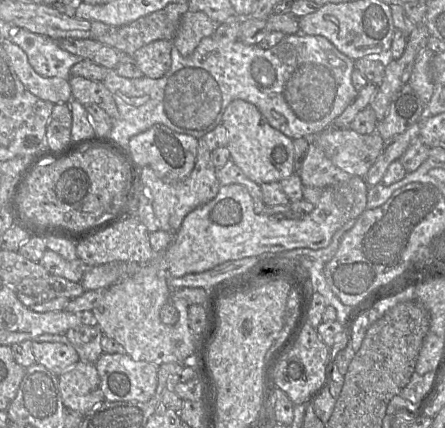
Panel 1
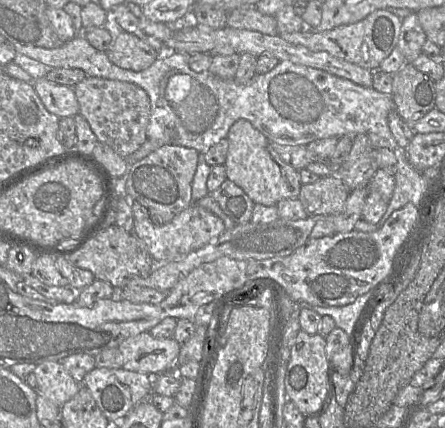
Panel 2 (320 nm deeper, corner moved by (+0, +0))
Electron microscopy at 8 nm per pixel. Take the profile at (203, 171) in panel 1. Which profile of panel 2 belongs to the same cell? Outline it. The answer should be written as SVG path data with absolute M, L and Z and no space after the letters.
M131 201L134 231L133 233L142 240L156 264L166 264L183 259L190 252L208 244L213 238L217 238L226 229L221 219L210 211L193 203L187 209L176 215L167 224L155 224L149 211L137 201Z

